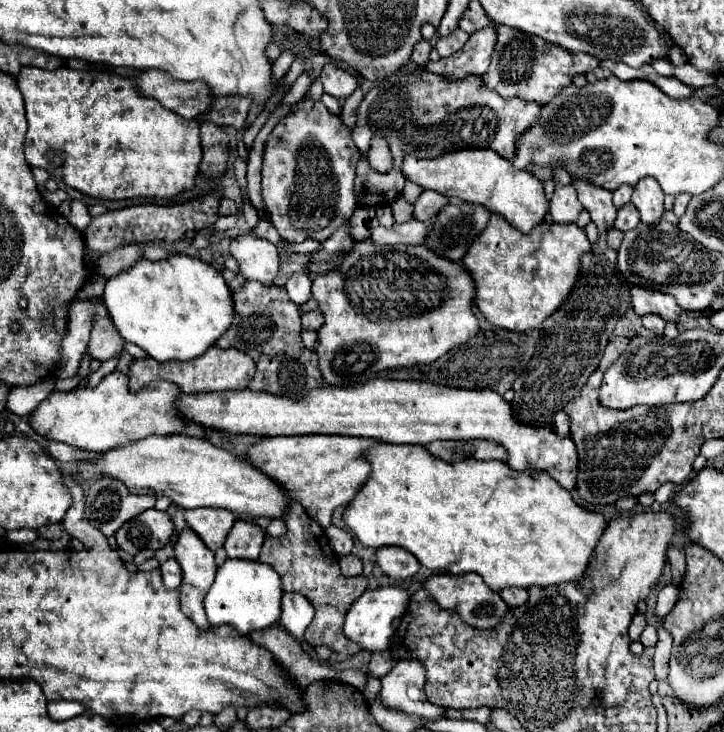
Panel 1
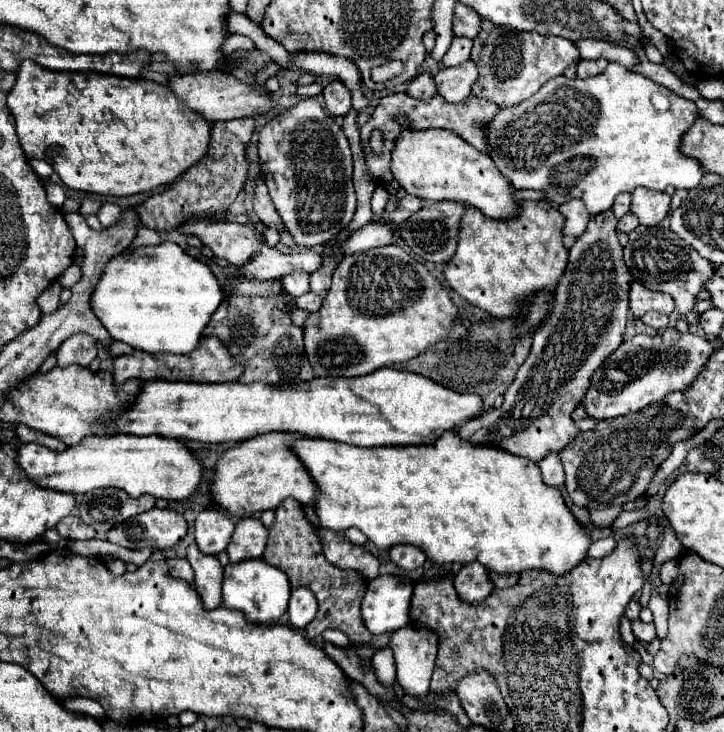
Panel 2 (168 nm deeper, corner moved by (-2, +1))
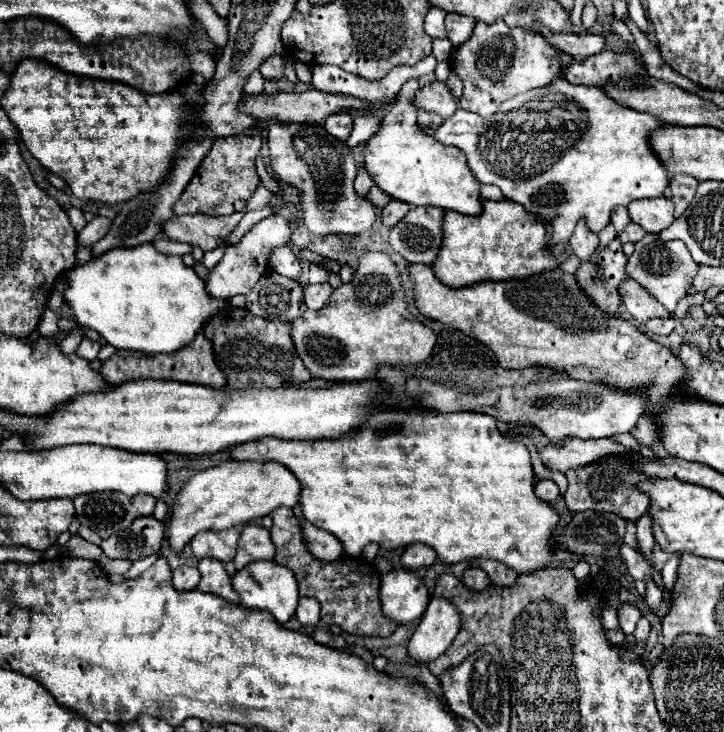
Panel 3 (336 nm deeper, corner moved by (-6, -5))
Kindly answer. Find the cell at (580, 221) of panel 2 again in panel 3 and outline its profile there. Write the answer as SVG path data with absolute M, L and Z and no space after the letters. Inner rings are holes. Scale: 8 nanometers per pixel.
M579 223L577 231L573 231L569 239L569 247L579 257L579 261L589 261L599 247L599 237L591 231L585 231L585 223Z

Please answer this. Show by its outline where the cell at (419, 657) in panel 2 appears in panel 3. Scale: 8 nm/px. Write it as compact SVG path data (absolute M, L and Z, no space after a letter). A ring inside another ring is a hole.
M431 597L429 607L409 641L409 655L417 663L429 663L443 655L459 633L461 615L445 597Z

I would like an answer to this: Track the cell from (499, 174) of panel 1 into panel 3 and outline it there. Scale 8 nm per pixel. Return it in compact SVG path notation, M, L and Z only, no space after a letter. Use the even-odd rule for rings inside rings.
M409 79L399 95L401 103L395 103L381 119L381 129L365 143L365 171L373 183L393 199L409 205L431 205L441 209L459 211L463 215L481 213L479 183L473 179L465 155L457 147L445 147L437 139L421 133L417 127L417 111L409 107L409 99L419 91L419 81Z

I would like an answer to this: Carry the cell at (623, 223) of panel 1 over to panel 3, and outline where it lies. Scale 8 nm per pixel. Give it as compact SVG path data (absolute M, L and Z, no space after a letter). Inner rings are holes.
M629 223L629 225L619 233L619 237L621 237L623 243L637 243L637 241L641 241L641 239L645 237L645 229L639 227L639 225L635 225L635 223Z

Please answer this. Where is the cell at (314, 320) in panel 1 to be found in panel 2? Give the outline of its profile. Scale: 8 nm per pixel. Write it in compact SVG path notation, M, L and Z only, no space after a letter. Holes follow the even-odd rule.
M309 291L297 299L297 307L303 311L309 311L309 313L315 313L317 309L321 309L321 297L317 297L315 293Z

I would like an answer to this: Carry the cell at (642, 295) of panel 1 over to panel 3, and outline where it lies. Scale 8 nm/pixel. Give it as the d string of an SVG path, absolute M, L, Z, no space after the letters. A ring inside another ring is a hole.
M633 279L621 281L619 295L631 317L639 323L647 323L653 317L669 315L669 311L665 311L665 307L661 307L661 303L657 303L655 299L649 299L649 295L645 295L645 291L641 291L641 285L633 283Z

